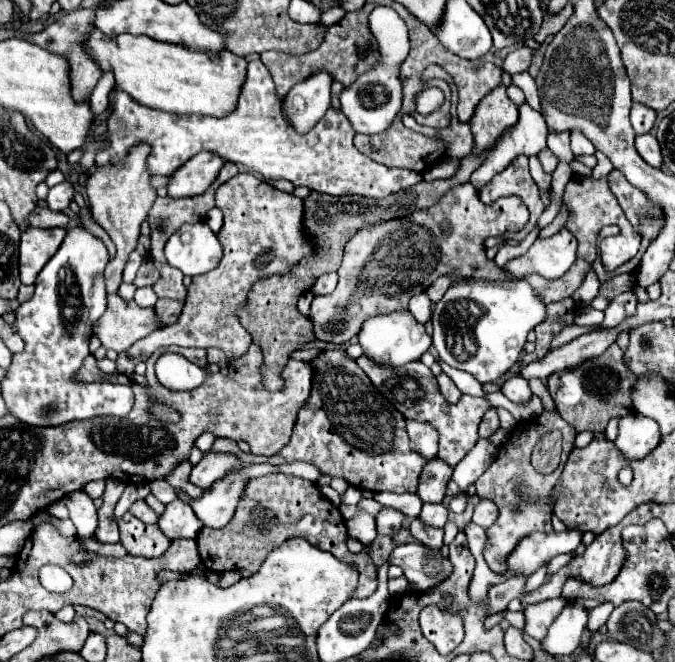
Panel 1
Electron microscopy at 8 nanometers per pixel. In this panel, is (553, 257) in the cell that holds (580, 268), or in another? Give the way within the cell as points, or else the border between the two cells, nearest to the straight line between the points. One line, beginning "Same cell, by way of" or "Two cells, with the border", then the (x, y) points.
Two cells, with the border (526, 279), (526, 276), (534, 274), (549, 279), (560, 278), (560, 276), (568, 272), (572, 264), (578, 259)

